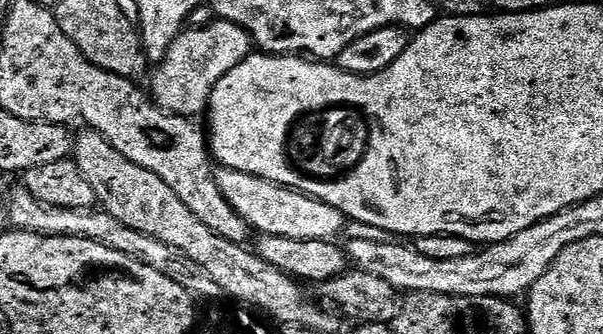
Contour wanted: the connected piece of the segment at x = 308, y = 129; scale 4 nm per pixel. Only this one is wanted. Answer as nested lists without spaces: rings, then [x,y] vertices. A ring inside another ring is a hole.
[[[349,100],[297,112],[297,116],[289,120],[289,128],[285,128],[285,144],[281,144],[281,156],[285,156],[289,172],[301,176],[301,180],[309,180],[309,184],[345,184],[361,165],[360,159],[354,156],[353,160],[353,116],[355,109],[349,105]]]

